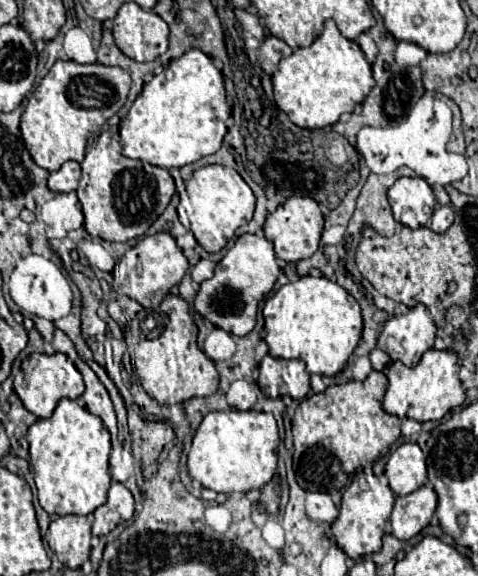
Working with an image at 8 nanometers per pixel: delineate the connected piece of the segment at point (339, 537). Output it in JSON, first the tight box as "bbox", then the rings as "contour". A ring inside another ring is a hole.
{"bbox":[331,470,395,560],"contour":[[[359,470],[353,478],[351,486],[343,494],[341,502],[341,514],[331,524],[331,540],[345,550],[345,554],[353,560],[359,560],[367,554],[375,554],[381,550],[381,538],[385,534],[387,520],[391,516],[395,504],[393,490],[383,484],[375,474],[367,474],[365,470]]]}

